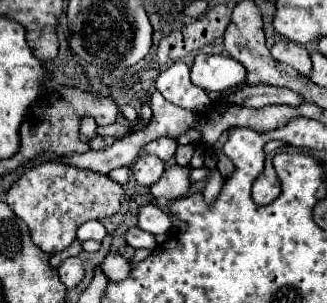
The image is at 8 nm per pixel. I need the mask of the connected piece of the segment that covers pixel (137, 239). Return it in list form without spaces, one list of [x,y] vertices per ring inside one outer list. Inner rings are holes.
[[[131,228],[127,232],[127,242],[133,246],[133,248],[145,248],[145,250],[155,250],[157,248],[157,240],[153,234],[149,232],[143,232],[141,228]]]

